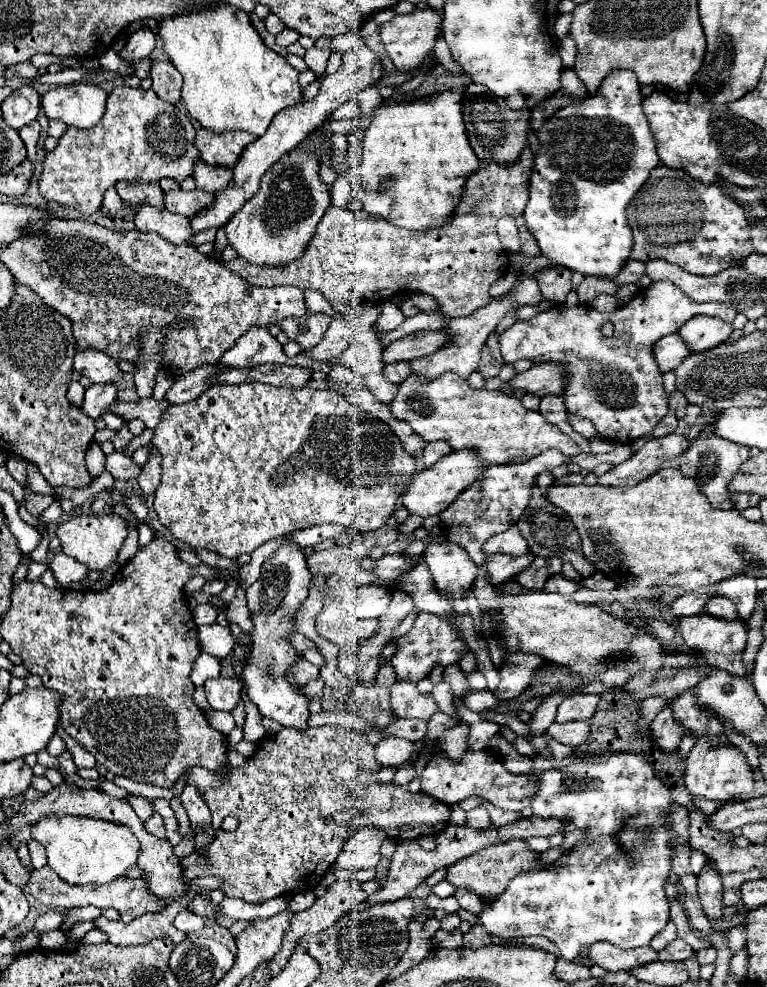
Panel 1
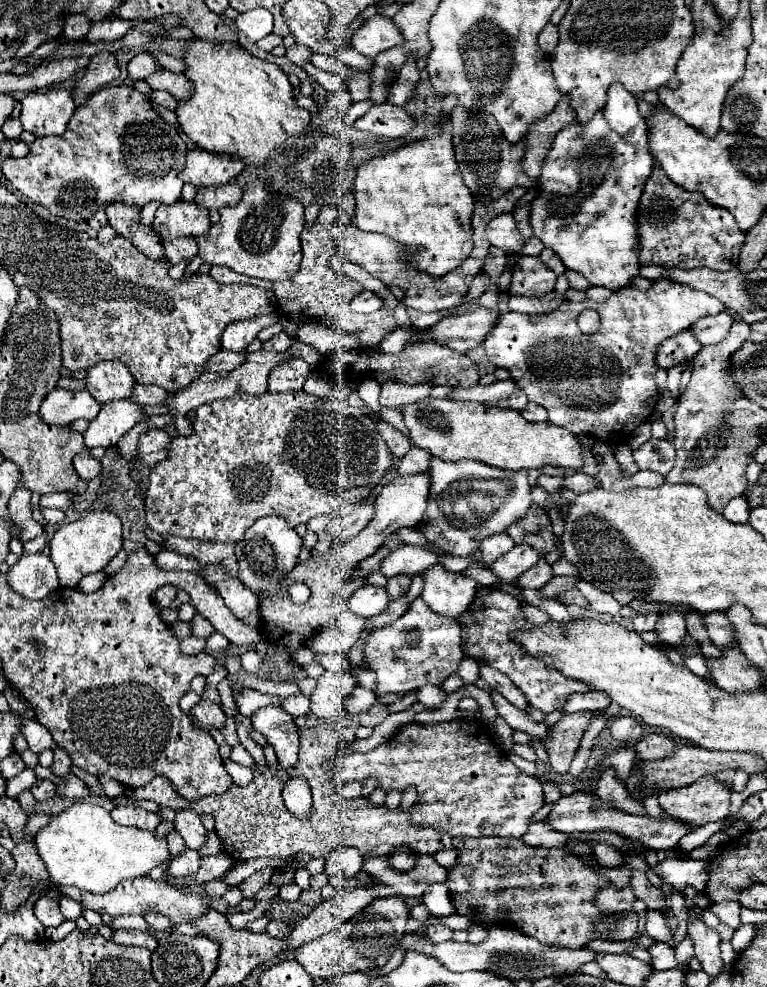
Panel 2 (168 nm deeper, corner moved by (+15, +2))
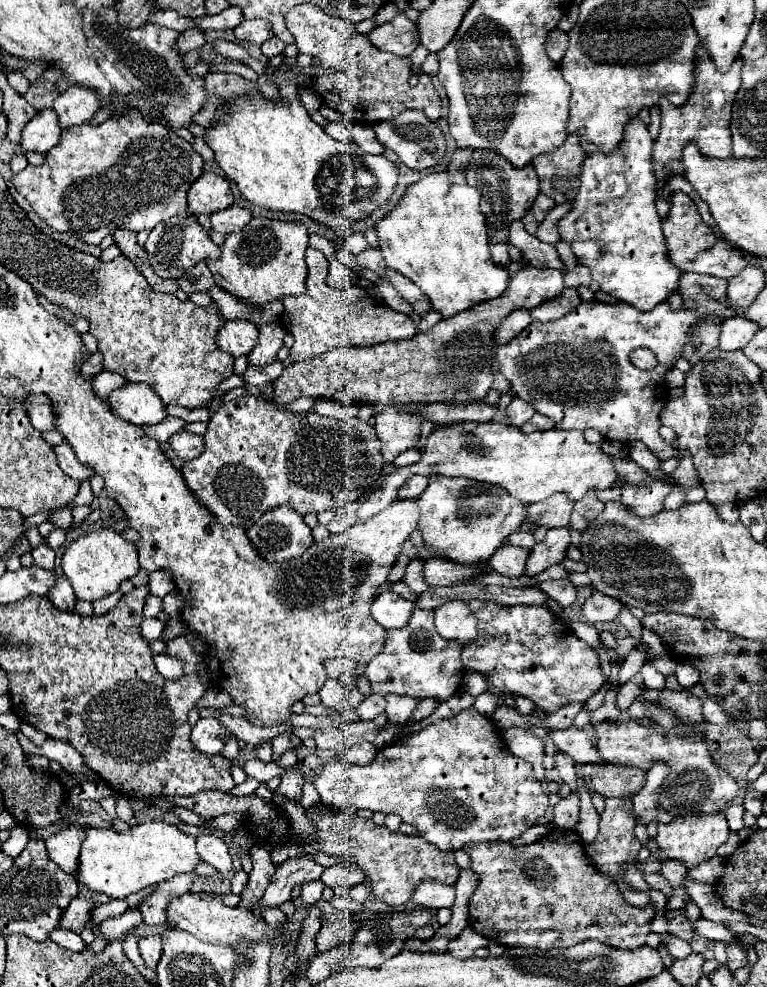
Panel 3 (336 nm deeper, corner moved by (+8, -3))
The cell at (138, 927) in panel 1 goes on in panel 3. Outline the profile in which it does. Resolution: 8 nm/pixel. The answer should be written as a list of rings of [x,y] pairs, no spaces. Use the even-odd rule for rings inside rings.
[[[159,936],[141,938],[139,940],[139,952],[141,952],[143,960],[145,960],[145,966],[155,970],[155,964],[159,962],[159,956],[161,956],[161,940],[159,940]]]

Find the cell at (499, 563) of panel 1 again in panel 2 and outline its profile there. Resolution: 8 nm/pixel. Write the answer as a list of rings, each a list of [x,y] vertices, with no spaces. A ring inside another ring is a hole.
[[[522,543],[522,545],[516,545],[512,551],[508,551],[506,555],[502,555],[498,561],[494,561],[490,565],[490,571],[498,575],[502,581],[510,583],[510,581],[516,581],[520,573],[534,567],[540,559],[542,555],[534,547],[528,547]]]

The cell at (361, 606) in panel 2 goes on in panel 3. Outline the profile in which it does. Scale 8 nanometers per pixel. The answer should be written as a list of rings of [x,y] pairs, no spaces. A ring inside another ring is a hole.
[[[383,592],[379,594],[373,604],[371,604],[371,616],[385,628],[403,628],[407,624],[407,618],[413,612],[413,602],[393,594],[393,592]]]

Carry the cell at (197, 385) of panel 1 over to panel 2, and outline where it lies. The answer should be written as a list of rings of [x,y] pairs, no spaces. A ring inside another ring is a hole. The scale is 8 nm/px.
[[[222,349],[220,353],[216,353],[210,359],[210,363],[206,363],[206,369],[216,371],[216,373],[230,373],[236,367],[240,367],[244,363],[244,359],[246,359],[246,355],[236,355],[234,351],[224,351]]]

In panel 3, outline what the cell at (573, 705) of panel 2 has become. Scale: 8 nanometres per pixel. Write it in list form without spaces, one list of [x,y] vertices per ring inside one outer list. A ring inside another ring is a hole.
[[[635,674],[627,684],[623,684],[621,686],[621,690],[617,692],[617,696],[615,696],[615,704],[617,704],[617,708],[623,712],[625,708],[629,708],[631,706],[631,702],[635,702],[635,698],[637,698],[637,694],[643,690],[643,678],[641,678],[641,674]]]

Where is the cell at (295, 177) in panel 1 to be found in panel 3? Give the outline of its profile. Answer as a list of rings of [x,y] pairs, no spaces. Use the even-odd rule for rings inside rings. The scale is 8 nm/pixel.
[[[253,216],[251,222],[239,230],[229,232],[221,246],[219,260],[207,260],[207,266],[215,278],[215,284],[227,292],[241,296],[257,306],[269,300],[305,292],[305,250],[309,246],[309,232],[301,222],[271,220],[265,216]]]

